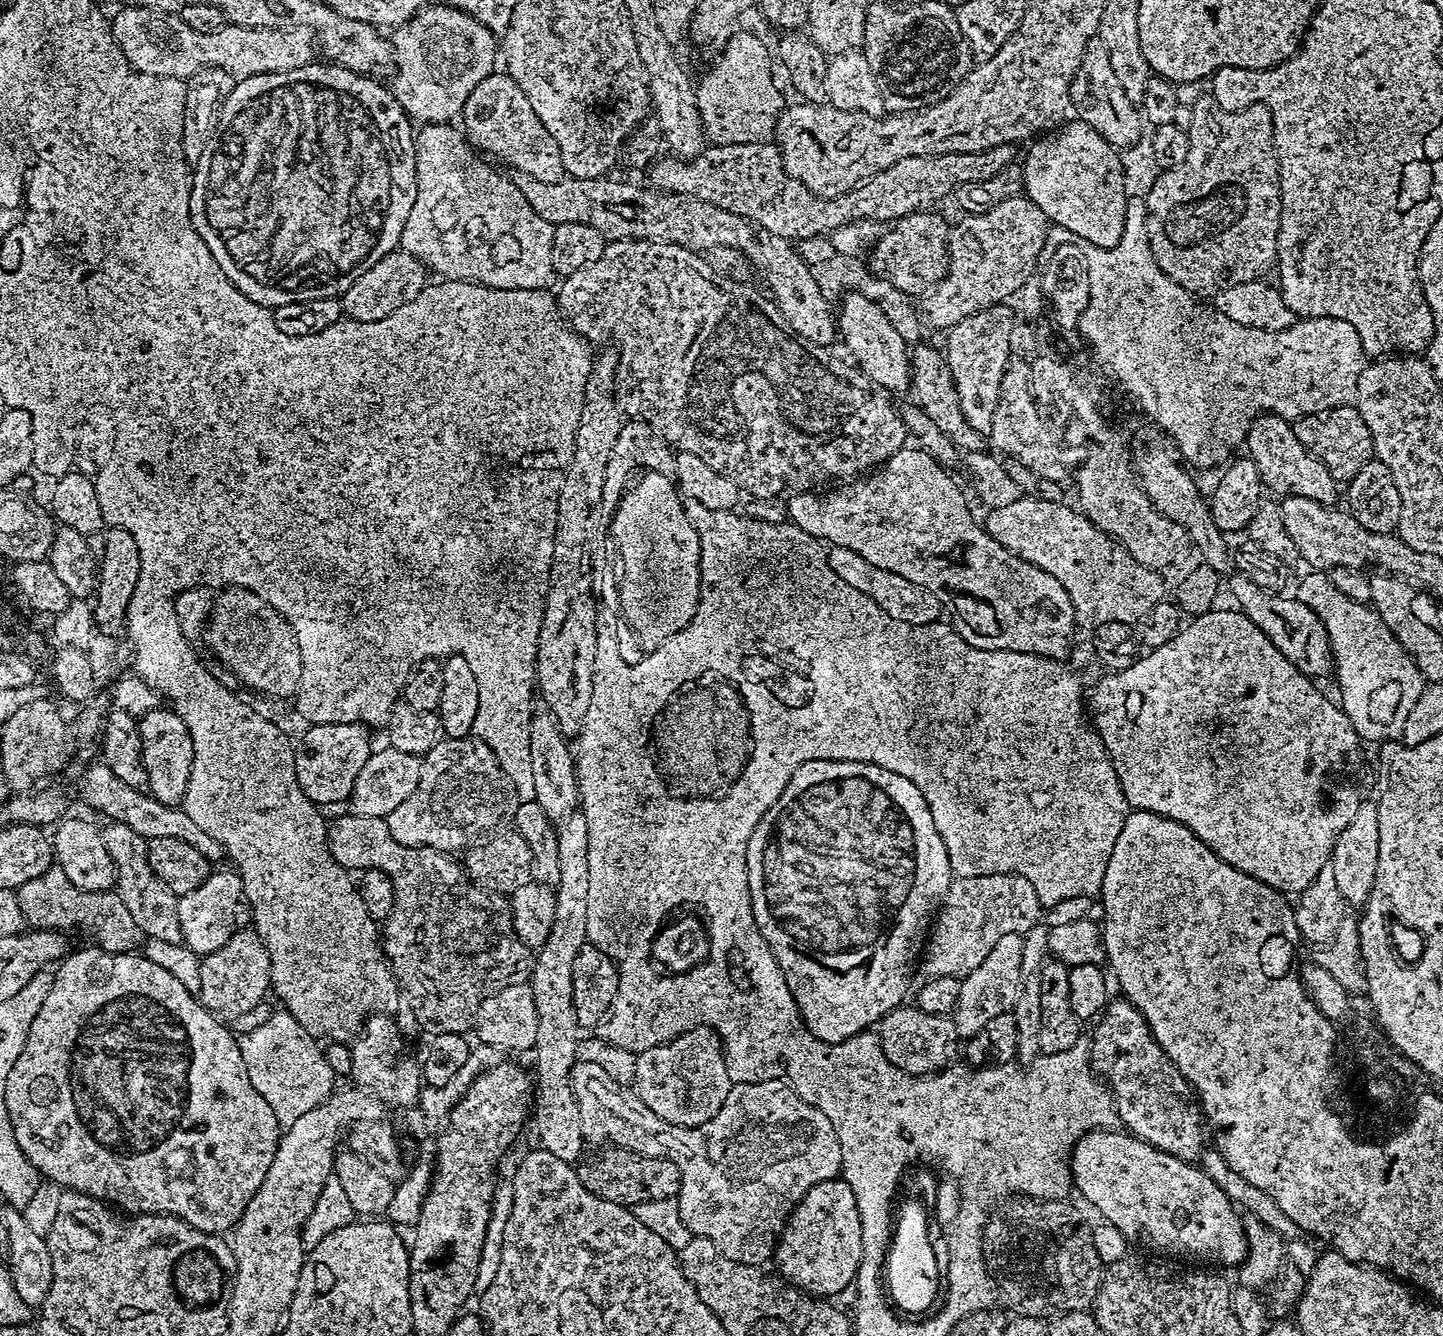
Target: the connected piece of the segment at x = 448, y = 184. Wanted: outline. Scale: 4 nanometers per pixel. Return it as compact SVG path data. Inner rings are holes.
M440 126L419 129L420 137L414 147L416 186L412 208L400 235L403 247L408 247L426 267L439 269L444 280L457 280L462 276L467 283L483 284L486 288L547 289L548 279L554 276L550 262L553 225L534 214L519 187L487 188L474 173L467 172L444 130Z

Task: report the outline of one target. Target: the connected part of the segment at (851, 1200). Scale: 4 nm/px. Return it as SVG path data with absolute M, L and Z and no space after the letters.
M842 1178L818 1182L788 1217L774 1253L779 1275L793 1288L817 1298L829 1298L853 1283L862 1259L862 1222L854 1190Z

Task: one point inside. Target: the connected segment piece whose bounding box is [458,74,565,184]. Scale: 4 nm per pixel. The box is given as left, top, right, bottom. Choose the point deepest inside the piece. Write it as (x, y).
(497, 119)

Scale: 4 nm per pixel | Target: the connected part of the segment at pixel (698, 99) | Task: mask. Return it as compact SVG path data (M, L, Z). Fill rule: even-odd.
M752 32L734 33L725 42L724 49L721 50L720 57L716 60L716 65L695 85L695 104L700 112L703 135L708 140L712 139L716 144L752 146L772 136L776 122L782 116L782 111L780 111L782 99L779 90L775 88L769 45L764 45Z

